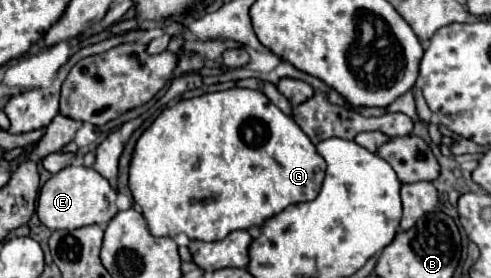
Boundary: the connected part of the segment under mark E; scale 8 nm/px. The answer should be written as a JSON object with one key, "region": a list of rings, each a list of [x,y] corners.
{"region":[[[79,162],[53,174],[43,184],[37,198],[37,216],[49,230],[77,230],[87,224],[105,226],[115,214],[115,190],[99,172],[95,172],[93,168],[85,168]]]}

